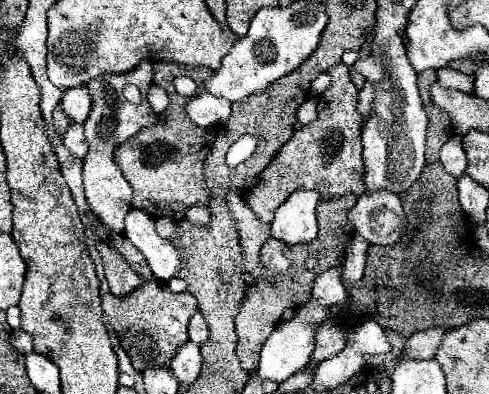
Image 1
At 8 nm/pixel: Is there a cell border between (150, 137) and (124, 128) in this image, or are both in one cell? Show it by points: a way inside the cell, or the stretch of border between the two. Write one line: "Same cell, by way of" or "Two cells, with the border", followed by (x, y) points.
Two cells, with the border (121, 169), (116, 165), (113, 158), (116, 147), (137, 135), (138, 131), (153, 125), (157, 121)

